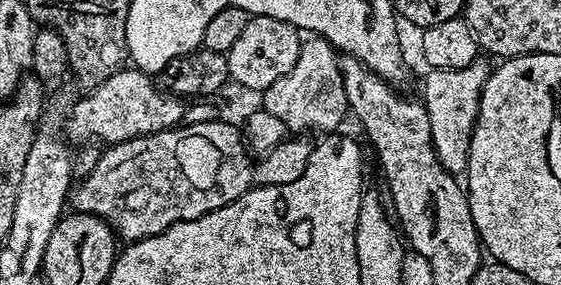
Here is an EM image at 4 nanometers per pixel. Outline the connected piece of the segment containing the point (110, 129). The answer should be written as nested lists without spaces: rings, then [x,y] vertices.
[[[123,67],[75,103],[66,121],[65,136],[71,142],[103,141],[101,144],[106,147],[130,141],[133,137],[147,137],[150,133],[175,128],[181,122],[178,120],[182,117],[182,105],[183,98],[163,91],[151,74],[133,67]]]

